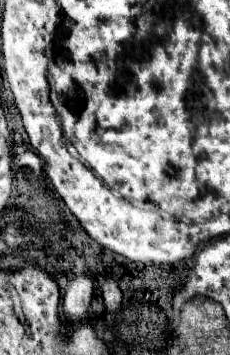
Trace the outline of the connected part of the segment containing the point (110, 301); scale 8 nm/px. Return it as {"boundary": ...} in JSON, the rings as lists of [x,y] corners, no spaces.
{"boundary":[[[106,278],[104,284],[102,284],[102,298],[104,298],[104,304],[110,312],[114,312],[120,302],[122,302],[122,292],[118,288],[118,284],[114,282],[114,278]]]}

